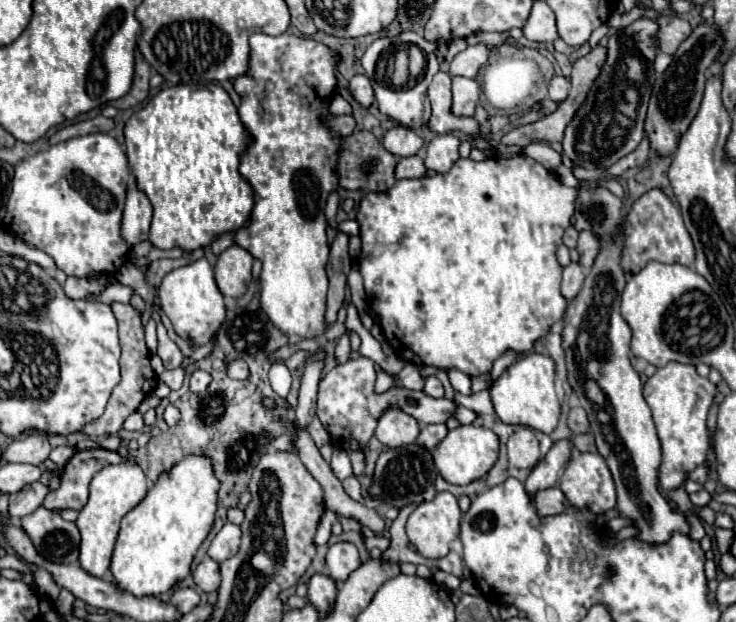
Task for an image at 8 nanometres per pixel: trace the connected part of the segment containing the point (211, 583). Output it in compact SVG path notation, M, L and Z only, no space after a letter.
M204 557L204 561L196 567L196 571L192 575L194 575L196 585L202 591L212 593L212 591L216 591L220 587L220 569L218 567L220 565L214 559L210 559L210 557Z

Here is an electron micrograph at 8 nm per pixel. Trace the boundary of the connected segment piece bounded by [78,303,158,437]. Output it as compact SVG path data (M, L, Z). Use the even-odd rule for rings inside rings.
M112 303L112 311L118 319L118 335L120 335L120 345L122 345L122 357L120 357L120 383L114 387L108 405L104 409L104 415L100 419L86 423L78 433L84 433L88 437L100 437L100 435L116 435L128 415L132 415L138 405L156 389L158 385L158 375L150 367L150 353L144 343L144 323L142 323L142 313L134 309L130 303Z

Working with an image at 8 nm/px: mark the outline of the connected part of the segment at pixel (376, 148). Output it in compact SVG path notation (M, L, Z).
M356 131L348 137L342 137L340 159L338 159L338 183L344 189L364 189L364 191L386 191L396 183L394 169L398 157L388 153L382 143L368 131Z

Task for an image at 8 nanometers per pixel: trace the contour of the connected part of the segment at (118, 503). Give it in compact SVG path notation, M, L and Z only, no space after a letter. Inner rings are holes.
M118 463L118 465L108 465L100 469L92 481L90 481L90 499L88 503L80 509L80 515L76 519L76 525L80 529L82 541L80 541L80 565L84 571L90 575L102 577L108 573L110 567L110 557L114 551L114 543L120 531L120 521L122 517L134 509L148 491L148 479L140 465L136 463Z

